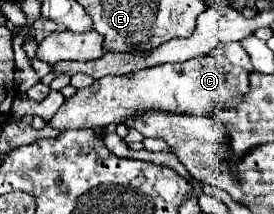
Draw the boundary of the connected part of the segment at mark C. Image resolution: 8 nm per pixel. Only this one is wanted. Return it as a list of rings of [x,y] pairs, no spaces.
[[[214,55],[196,57],[184,63],[164,63],[148,69],[134,71],[130,75],[102,77],[90,87],[78,89],[76,95],[58,109],[48,123],[54,129],[90,129],[110,123],[124,123],[128,117],[136,117],[146,109],[164,109],[172,113],[208,115],[218,103],[232,103],[232,95],[242,95],[248,89],[248,73],[242,67],[230,65]]]

